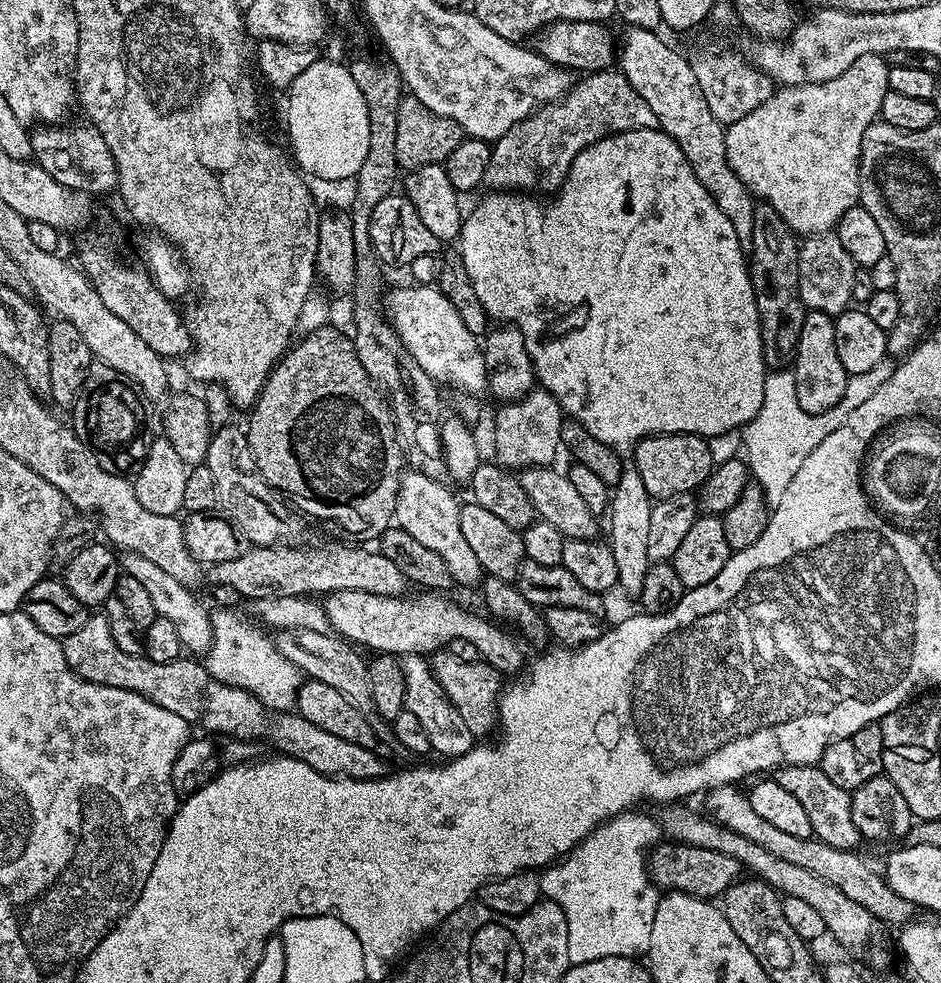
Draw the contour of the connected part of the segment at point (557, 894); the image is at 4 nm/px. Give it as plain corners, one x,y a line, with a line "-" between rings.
644,810
619,812
605,824
599,824
588,837
568,855
545,867
539,873
540,894
553,900
566,916
566,950
569,965
594,962
598,958
631,956
640,958
650,946
650,930
654,927
654,914
658,910
662,892
652,883
648,862
653,848
661,843
662,824

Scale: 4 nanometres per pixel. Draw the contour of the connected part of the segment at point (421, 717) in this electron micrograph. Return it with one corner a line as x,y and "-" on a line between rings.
419,652
401,655
398,663
404,675
404,707
418,717
418,722
426,729
426,738
430,738
432,752
444,756
440,758
455,758
469,752
474,746
470,726
462,722
462,714
458,714
458,710
454,710
446,698
442,686
432,673
431,663

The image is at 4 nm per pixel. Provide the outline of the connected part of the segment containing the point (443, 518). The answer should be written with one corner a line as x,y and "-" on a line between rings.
407,471
400,480
395,502
394,520
397,527
413,535
422,546
442,556
453,581
459,586
472,586
481,581
484,571
466,538
463,537
459,499
443,481
426,477
421,472

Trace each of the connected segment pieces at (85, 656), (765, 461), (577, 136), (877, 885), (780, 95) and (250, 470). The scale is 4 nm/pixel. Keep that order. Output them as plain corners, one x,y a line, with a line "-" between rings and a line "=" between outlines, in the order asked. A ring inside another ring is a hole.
103,614
89,615
86,626
74,630
74,634
63,637
66,662
84,680
102,686
114,686
122,690
136,692
150,702
178,714
190,726
196,724
208,732
222,732
236,740
265,740
276,747
277,753
293,756
296,760
314,766
327,776
346,776
349,780
377,780
385,775
384,760
379,751
358,746
358,742
346,742
346,738
337,738
314,722
306,722
295,710
277,710
267,708
254,694
245,688
230,686
208,673
203,663
181,658
163,664
154,662
147,656
125,654
118,650
114,638
110,638
110,622
=
885,358
866,374
849,376
846,394
842,394
839,402
825,412
806,412
800,407
796,397
796,381
791,371
772,370
765,375
762,408
742,429
742,452
751,477
764,489
764,500
770,506
782,502
782,494
786,494
790,478
798,474
798,466
806,462
814,446
818,446
826,434
834,434
834,430
838,430
838,426
842,426
842,422
846,422
846,418
850,418
850,414
854,414
862,402
867,402
878,391
878,386
890,378
893,367
893,361
=
589,72
577,79
561,100
531,112
492,144
492,165
486,170
484,184
492,190
531,190
536,194
552,194
564,185
568,167
578,153
586,150
586,146
615,132
659,126
654,110
650,110
646,98
634,90
623,72
=
723,784
717,788
710,788
706,793
708,799
709,815
714,817
717,824
734,830
742,834
742,838
750,838
750,842
758,842
762,850
770,850
770,854
775,854
782,858
782,862
790,862
794,866
802,866
802,870
810,870
810,874
818,874
824,882
830,882
830,886
838,886
846,898
853,902
858,902
870,914
876,917
877,921
895,926
903,926
917,915
916,905
910,903
906,898
894,894
894,890
889,886
879,871
876,872
859,856
859,851
850,848
835,848
826,846
826,842
817,840
815,836
810,838
798,838
791,834
785,834
782,830
765,822
764,819
754,811
754,806
750,806
747,795
743,791
739,792
736,784
=
862,54
862,58
858,58
858,62
854,62
854,66
850,66
850,70
846,70
842,74
838,74
838,78
830,78
830,82
818,82
817,84
793,84
791,86
780,86
773,91
770,98
766,98
766,102
762,102
762,106
758,106
758,110
750,110
750,114
746,114
746,118
738,118
738,122
727,125
724,133
726,134
726,158
730,162
730,166
734,170
734,174
738,174
738,178
742,178
742,182
752,191
753,197
757,201
770,205
774,210
778,210
778,214
786,222
786,226
790,226
792,231
801,237
807,238
817,236
819,232
830,232
839,224
842,214
846,214
846,210
857,207
860,202
860,151
862,150
862,134
866,134
866,130
870,125
877,123
880,107
882,106
882,98
886,98
888,93
888,69
889,61
884,56
878,54
=
234,427
215,429
208,447
206,463
210,474
214,474
214,486
218,486
219,507
236,525
249,545
288,546
299,541
296,539
303,534
305,521
294,514
293,509
264,481
258,470
258,462
254,462
247,431
243,427

